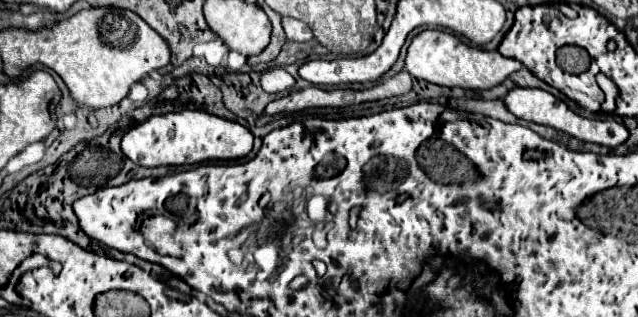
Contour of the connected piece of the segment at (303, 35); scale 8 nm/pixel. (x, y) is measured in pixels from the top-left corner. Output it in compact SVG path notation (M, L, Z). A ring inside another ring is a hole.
M285 16L283 18L283 30L287 34L287 40L295 40L295 42L307 42L313 38L313 32L309 30L309 26L301 20L295 20L295 18L289 18Z

